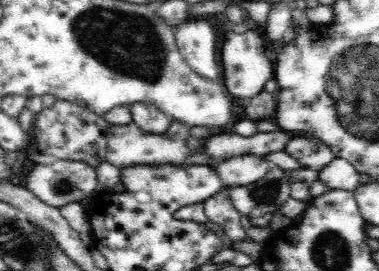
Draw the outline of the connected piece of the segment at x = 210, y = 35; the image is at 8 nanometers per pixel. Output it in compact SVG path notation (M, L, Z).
M188 17L175 26L176 44L186 63L201 77L222 81L223 67L219 47L216 46L216 32L206 20L192 20Z

